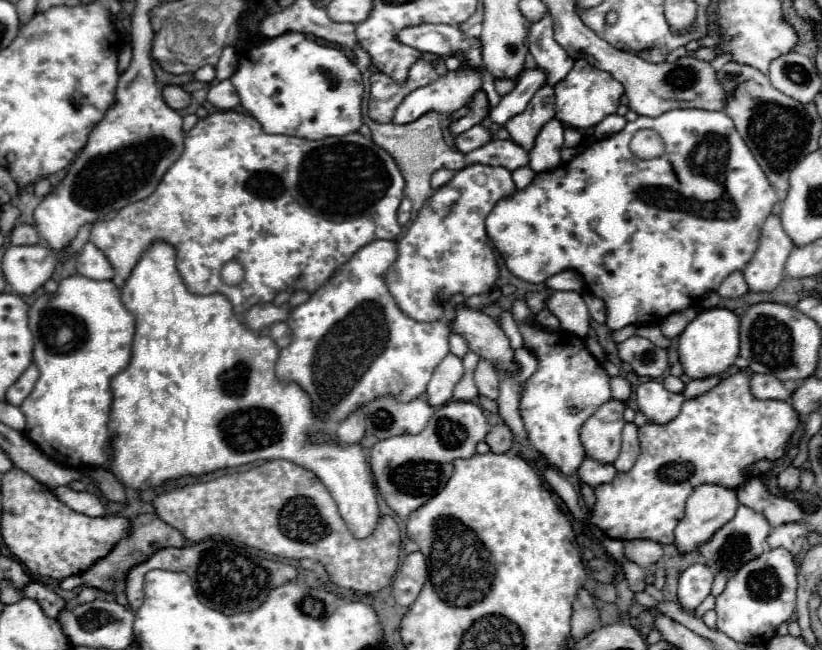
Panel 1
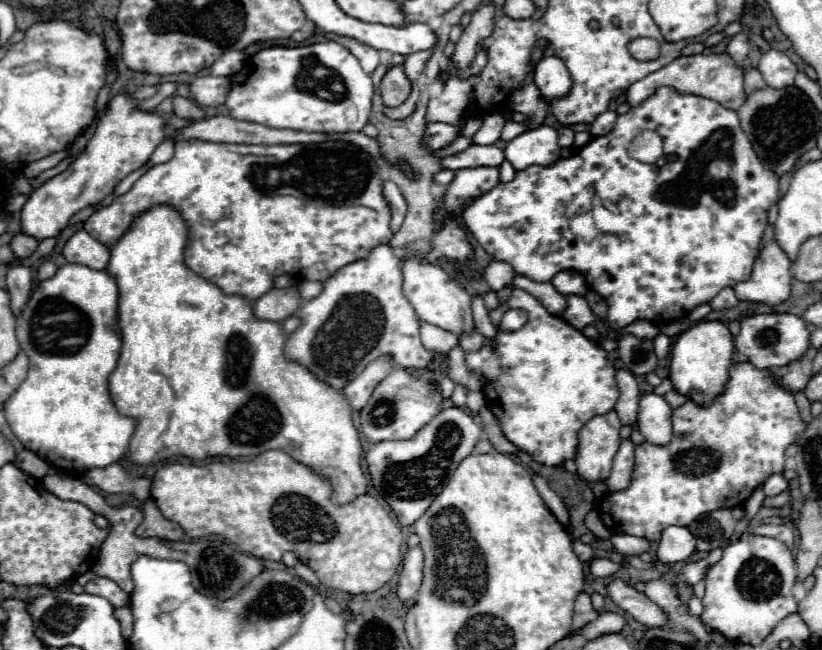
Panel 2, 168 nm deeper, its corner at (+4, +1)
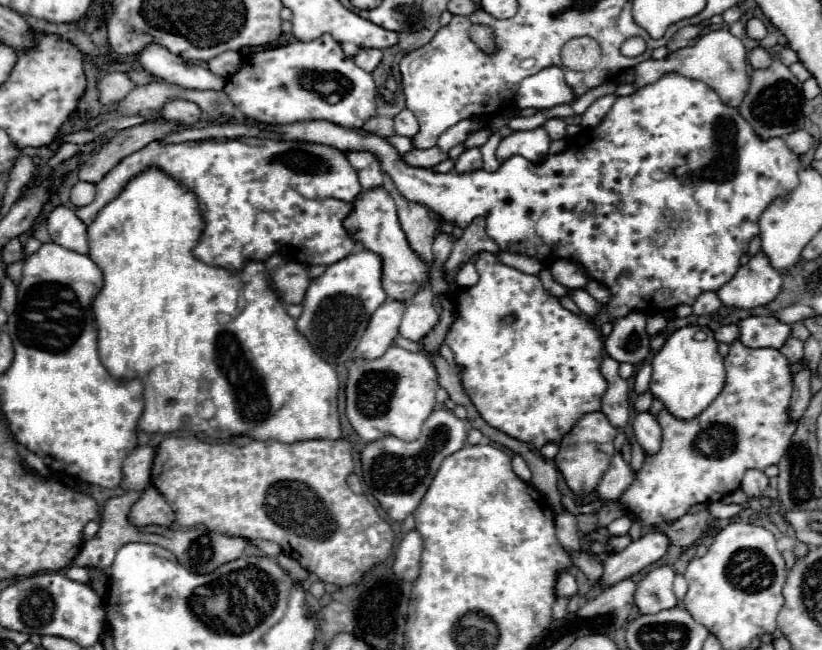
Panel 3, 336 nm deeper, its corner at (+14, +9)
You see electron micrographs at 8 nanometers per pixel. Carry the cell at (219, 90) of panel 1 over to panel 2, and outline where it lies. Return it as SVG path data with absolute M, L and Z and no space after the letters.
M193 76L189 80L191 98L199 106L219 106L231 90L231 78L223 76Z

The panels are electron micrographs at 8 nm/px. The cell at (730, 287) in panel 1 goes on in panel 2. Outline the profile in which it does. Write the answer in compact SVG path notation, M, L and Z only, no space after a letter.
M727 288L727 290L721 290L713 300L711 300L711 308L713 310L723 310L723 308L733 308L737 306L739 300L735 298L735 292L733 288Z

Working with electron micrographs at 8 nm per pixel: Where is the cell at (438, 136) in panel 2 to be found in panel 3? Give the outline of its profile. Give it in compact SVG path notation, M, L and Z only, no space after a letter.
M401 110L397 116L395 116L395 132L401 134L401 136L409 136L413 138L419 130L419 122L415 118L413 112L409 110Z

